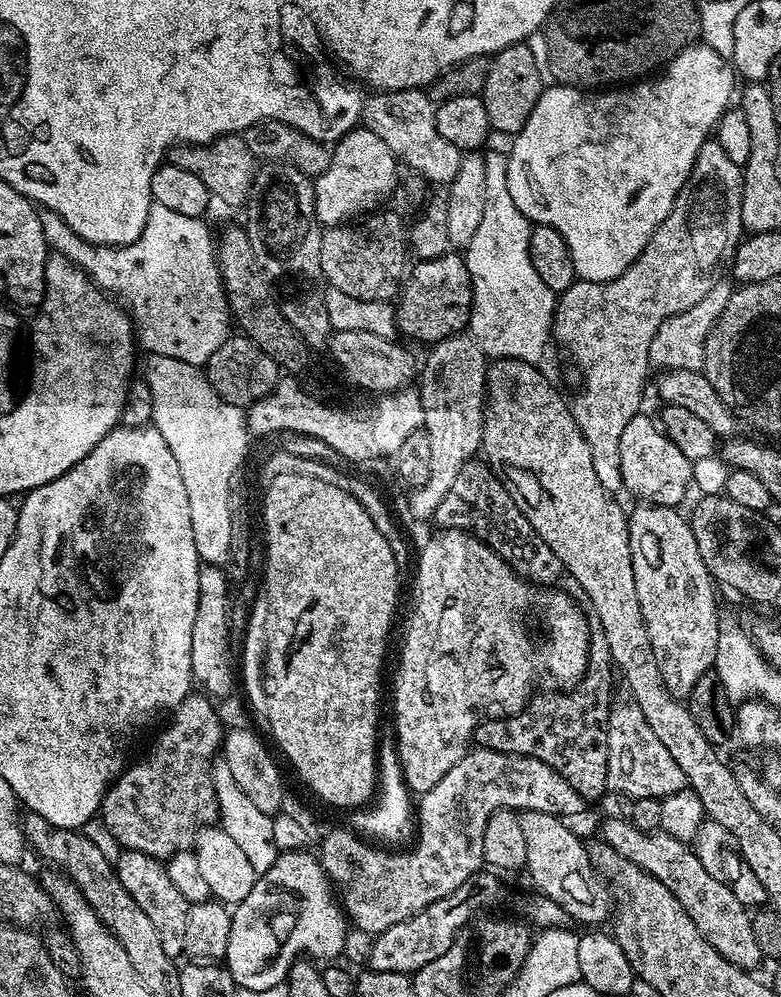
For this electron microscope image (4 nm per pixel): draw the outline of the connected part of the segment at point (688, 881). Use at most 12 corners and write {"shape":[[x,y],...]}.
{"shape":[[606,821],[602,840],[658,878],[726,962],[765,959],[749,909],[685,841]]}

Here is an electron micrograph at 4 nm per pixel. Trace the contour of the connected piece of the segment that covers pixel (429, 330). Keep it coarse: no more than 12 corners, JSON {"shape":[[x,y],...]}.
{"shape":[[463,255],[421,260],[395,305],[399,335],[431,346],[463,333],[472,283]]}

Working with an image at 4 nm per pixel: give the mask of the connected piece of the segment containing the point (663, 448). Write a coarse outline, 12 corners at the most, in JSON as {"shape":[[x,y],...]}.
{"shape":[[638,414],[618,442],[623,491],[676,508],[692,461]]}

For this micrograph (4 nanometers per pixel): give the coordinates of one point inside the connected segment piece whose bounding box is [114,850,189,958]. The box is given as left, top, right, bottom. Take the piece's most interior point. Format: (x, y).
(146, 879)

